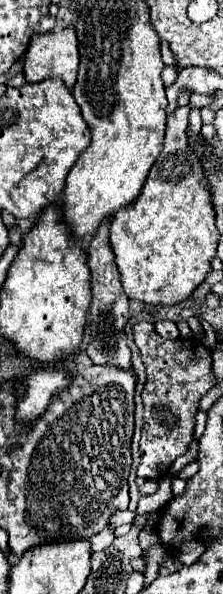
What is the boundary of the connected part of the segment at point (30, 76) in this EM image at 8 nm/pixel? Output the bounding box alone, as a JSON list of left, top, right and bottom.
[24,27,78,89]

